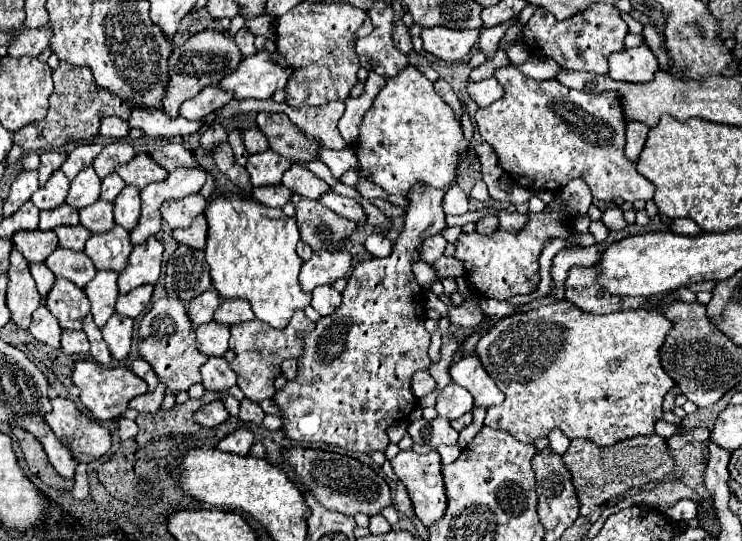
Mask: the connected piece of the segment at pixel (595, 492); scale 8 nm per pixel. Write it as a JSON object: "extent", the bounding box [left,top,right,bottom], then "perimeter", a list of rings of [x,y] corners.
{"extent":[562,435,674,515],"perimeter":[[[642,435],[614,443],[612,447],[598,447],[590,439],[574,439],[568,451],[562,455],[568,471],[572,473],[572,483],[578,491],[580,515],[592,513],[598,505],[626,493],[632,487],[642,487],[646,483],[658,483],[674,471],[674,457],[668,453],[664,437]]]}

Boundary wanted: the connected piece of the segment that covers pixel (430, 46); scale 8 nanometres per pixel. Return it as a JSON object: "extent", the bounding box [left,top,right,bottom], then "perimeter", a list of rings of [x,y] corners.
{"extent":[420,27,478,61],"perimeter":[[[430,27],[422,29],[420,37],[424,41],[424,49],[434,57],[444,61],[458,61],[466,57],[478,41],[478,29],[454,31],[448,27]]]}

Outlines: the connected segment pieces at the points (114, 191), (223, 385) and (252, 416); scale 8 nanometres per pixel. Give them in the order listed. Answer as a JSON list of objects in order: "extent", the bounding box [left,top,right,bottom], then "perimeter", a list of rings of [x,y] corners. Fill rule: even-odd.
[{"extent":[102,173,126,203],"perimeter":[[[112,173],[112,175],[104,177],[104,179],[102,179],[102,199],[112,203],[112,201],[120,195],[120,191],[122,191],[124,187],[126,187],[126,185],[124,185],[124,181],[122,181],[116,173]]]},{"extent":[202,357,236,391],"perimeter":[[[210,357],[202,365],[202,385],[212,391],[228,391],[236,385],[236,373],[230,369],[224,357]]]},{"extent":[238,399,264,425],"perimeter":[[[242,399],[240,403],[240,415],[238,415],[244,423],[254,423],[254,425],[262,425],[264,421],[264,411],[258,403],[250,401],[250,399]]]}]

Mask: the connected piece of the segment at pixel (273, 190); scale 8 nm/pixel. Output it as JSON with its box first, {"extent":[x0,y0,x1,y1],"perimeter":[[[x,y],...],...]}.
{"extent":[252,185,292,207],"perimeter":[[[280,185],[280,187],[258,187],[252,191],[254,199],[258,199],[260,203],[268,205],[268,207],[284,207],[286,203],[290,203],[292,199],[292,191],[288,191],[288,187]]]}

